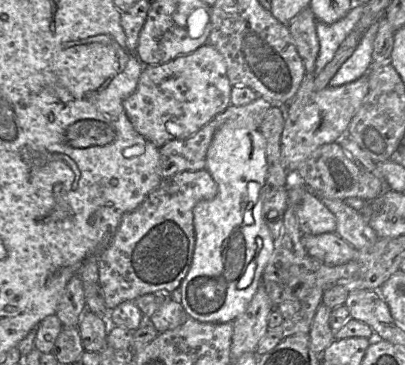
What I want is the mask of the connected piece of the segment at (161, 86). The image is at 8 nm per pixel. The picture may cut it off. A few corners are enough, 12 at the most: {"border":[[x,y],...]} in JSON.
{"border":[[210,44],[144,65],[123,102],[159,149],[231,105],[223,56]]}

